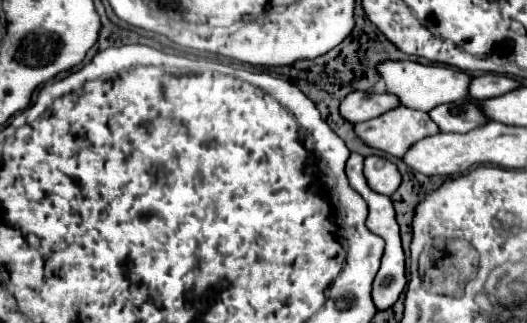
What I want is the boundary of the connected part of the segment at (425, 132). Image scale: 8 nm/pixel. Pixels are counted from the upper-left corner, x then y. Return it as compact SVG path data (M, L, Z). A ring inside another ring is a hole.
M399 106L397 110L357 124L355 132L367 146L403 158L415 142L439 134L439 126L427 112Z

